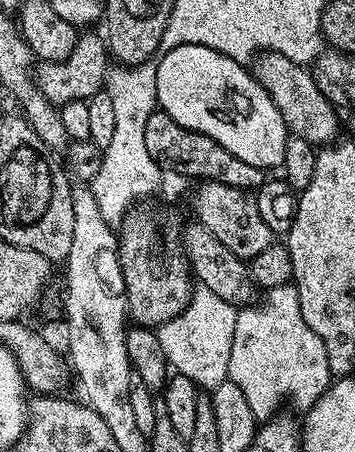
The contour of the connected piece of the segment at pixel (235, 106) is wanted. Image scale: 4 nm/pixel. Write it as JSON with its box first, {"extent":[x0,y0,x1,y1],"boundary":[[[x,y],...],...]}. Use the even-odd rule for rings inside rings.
{"extent":[156,45,288,171],"boundary":[[[177,45],[157,58],[156,95],[158,109],[172,115],[180,127],[211,137],[216,145],[232,151],[245,165],[272,171],[284,163],[288,136],[284,119],[268,91],[264,91],[243,62],[212,51],[212,47]]]}

